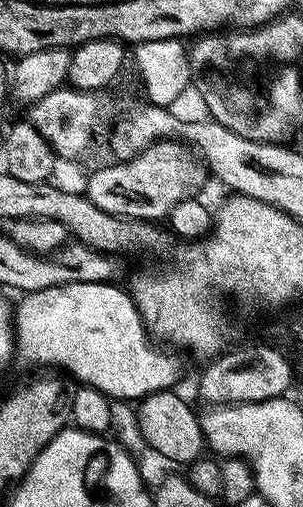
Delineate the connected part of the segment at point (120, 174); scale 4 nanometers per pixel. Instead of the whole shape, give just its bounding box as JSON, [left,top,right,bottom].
[87,140,209,223]

